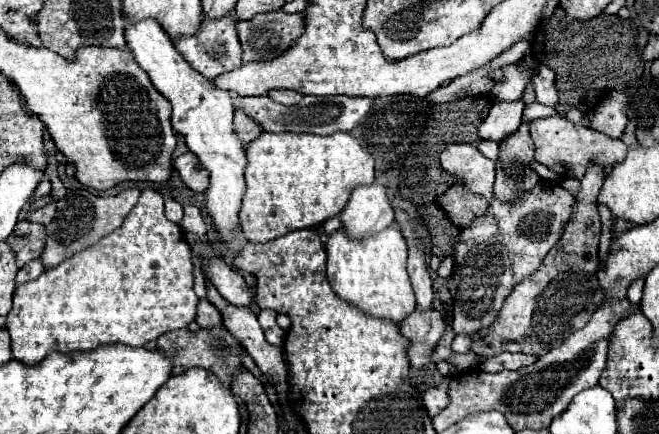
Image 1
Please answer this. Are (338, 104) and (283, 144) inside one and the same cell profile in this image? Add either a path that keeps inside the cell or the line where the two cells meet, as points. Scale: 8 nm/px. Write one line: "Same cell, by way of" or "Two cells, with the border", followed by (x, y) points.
Two cells, with the border (262, 131), (270, 131), (276, 134), (282, 134), (282, 132), (293, 132), (296, 134), (315, 135), (332, 135), (337, 131), (352, 132)

